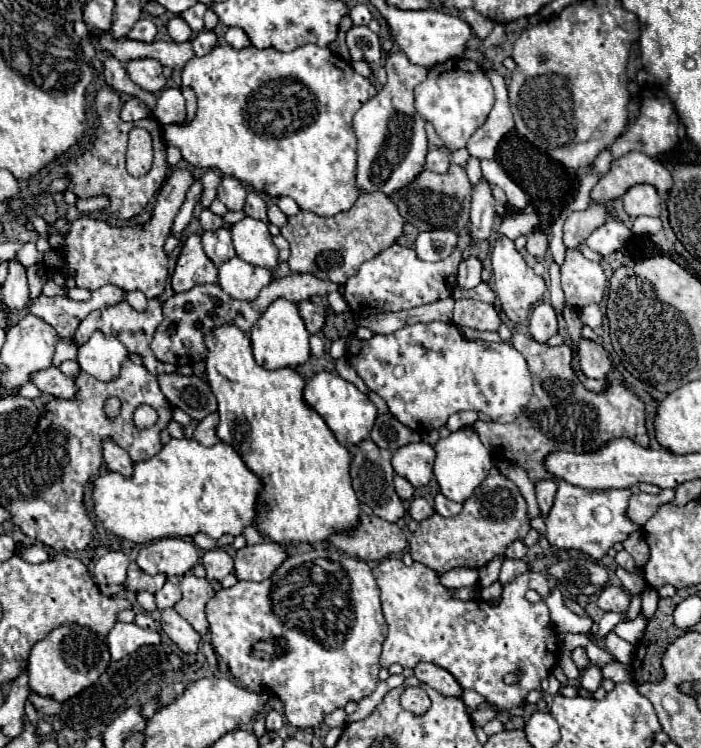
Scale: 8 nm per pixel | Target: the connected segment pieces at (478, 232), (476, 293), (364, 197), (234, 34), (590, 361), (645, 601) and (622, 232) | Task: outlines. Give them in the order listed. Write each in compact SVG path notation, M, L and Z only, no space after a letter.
M482 180L472 194L472 210L470 210L470 228L468 234L472 240L488 240L492 234L492 224L496 218L494 198L490 194L490 186Z
M484 282L472 290L464 290L464 288L456 288L456 290L458 290L458 294L470 294L472 300L482 300L482 302L490 302L490 304L494 304L494 298L496 298L494 292L490 290L490 286Z
M360 194L356 204L348 212L340 212L330 218L322 218L310 212L298 212L290 216L280 228L280 234L290 244L288 266L292 272L314 274L320 280L344 286L350 276L358 272L362 262L374 258L380 250L388 248L402 234L406 220L400 216L396 204L380 194Z
M228 28L228 32L226 32L226 42L228 42L232 48L250 46L250 40L248 40L248 36L244 34L242 28Z
M580 338L578 340L578 356L580 356L582 372L588 378L606 378L606 374L612 368L608 352L594 340Z
M646 586L642 592L642 614L650 618L656 612L656 606L658 606L658 594L652 586Z
M608 218L606 224L602 224L600 228L596 228L588 240L586 246L598 254L602 254L604 258L608 258L612 252L624 248L624 244L628 242L628 238L632 236L630 228L626 228L622 222Z

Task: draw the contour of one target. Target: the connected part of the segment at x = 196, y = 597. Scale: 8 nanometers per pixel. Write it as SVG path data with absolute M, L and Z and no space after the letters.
M192 572L180 578L182 598L174 606L174 610L188 620L198 634L208 634L208 620L204 614L206 602L214 596L214 590L206 578L196 578Z

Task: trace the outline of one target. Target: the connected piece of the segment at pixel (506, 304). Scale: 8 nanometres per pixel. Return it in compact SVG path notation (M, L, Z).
M498 236L492 242L490 248L490 260L492 260L492 272L494 272L494 290L502 302L502 310L512 322L524 322L532 310L534 304L542 298L546 292L546 284L542 276L536 276L534 270L524 262L520 252L514 248L514 242L506 236Z

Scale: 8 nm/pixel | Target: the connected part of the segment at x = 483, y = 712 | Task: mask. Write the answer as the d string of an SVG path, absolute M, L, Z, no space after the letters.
M478 708L478 710L472 712L472 722L478 724L478 726L484 726L486 722L490 722L496 716L498 716L496 708Z

